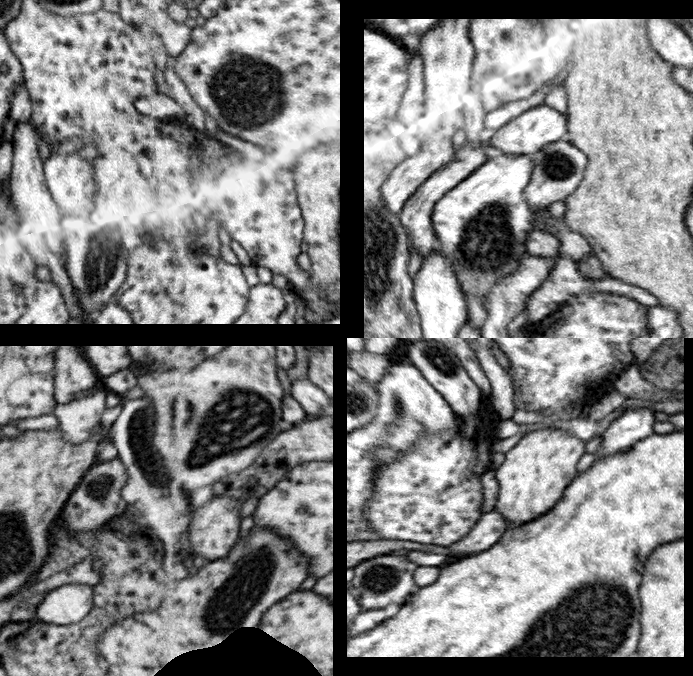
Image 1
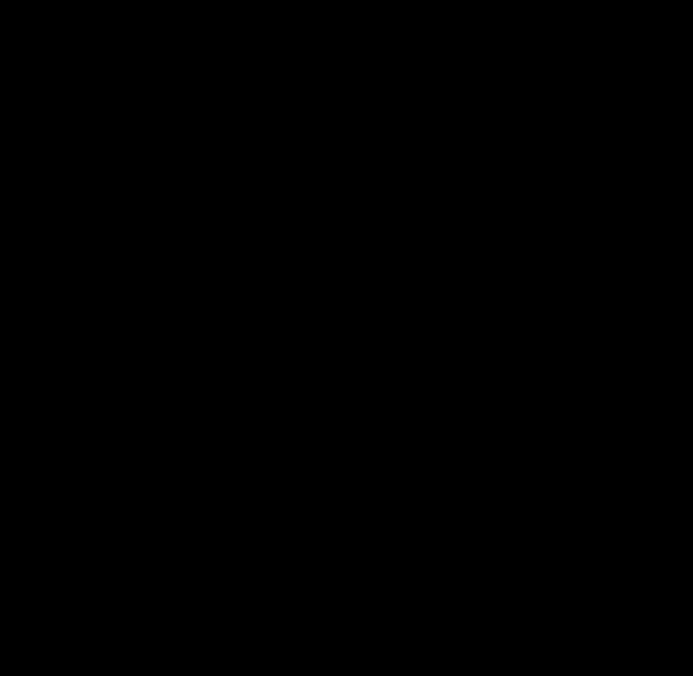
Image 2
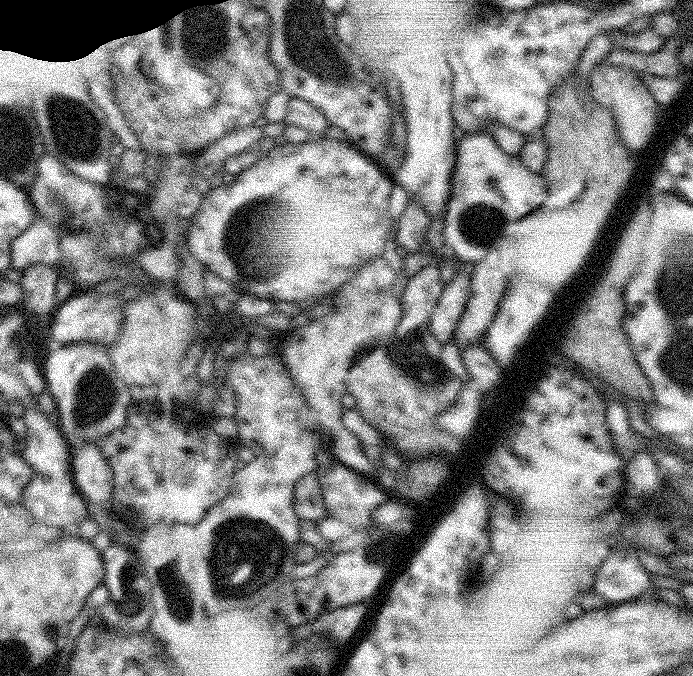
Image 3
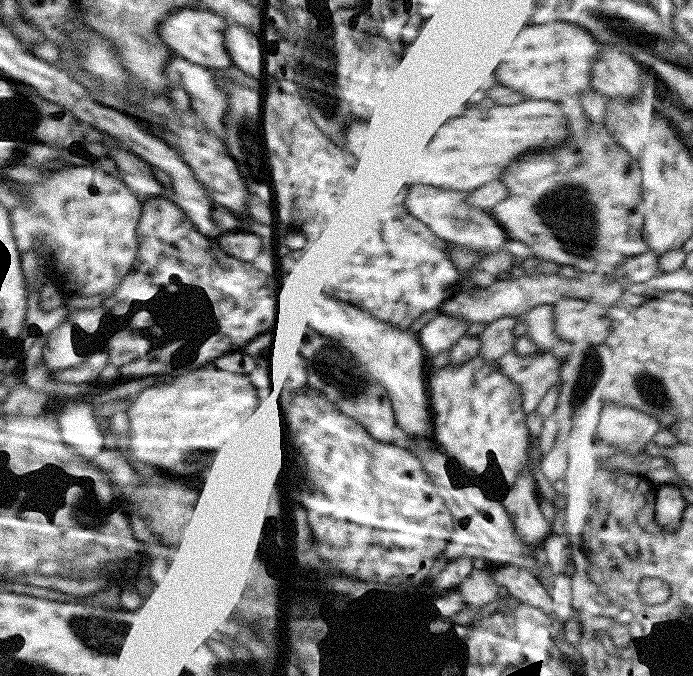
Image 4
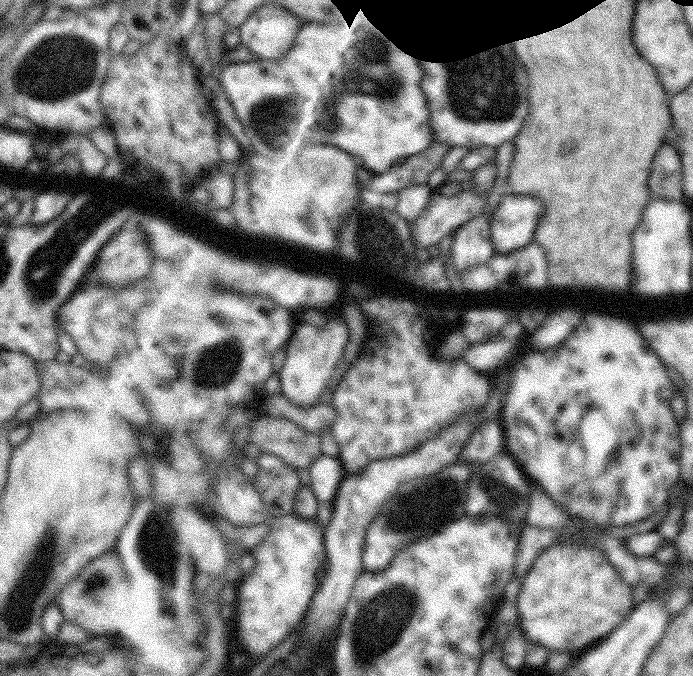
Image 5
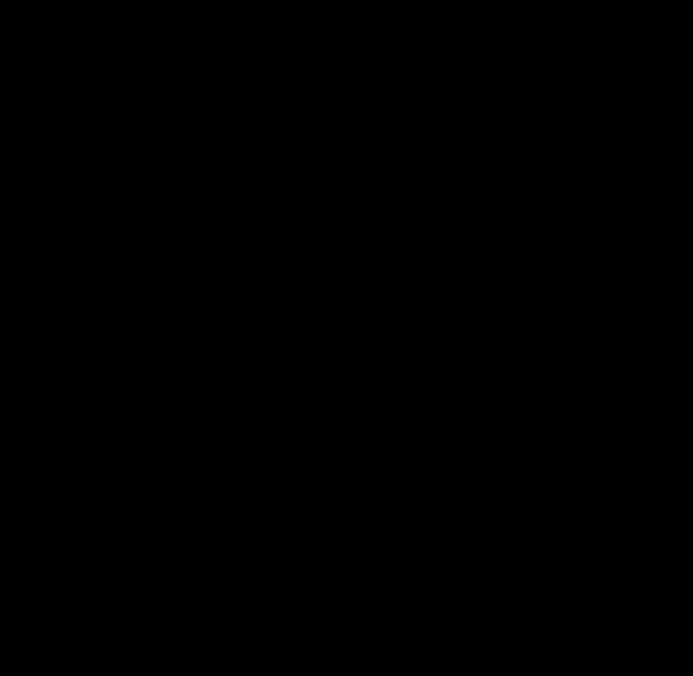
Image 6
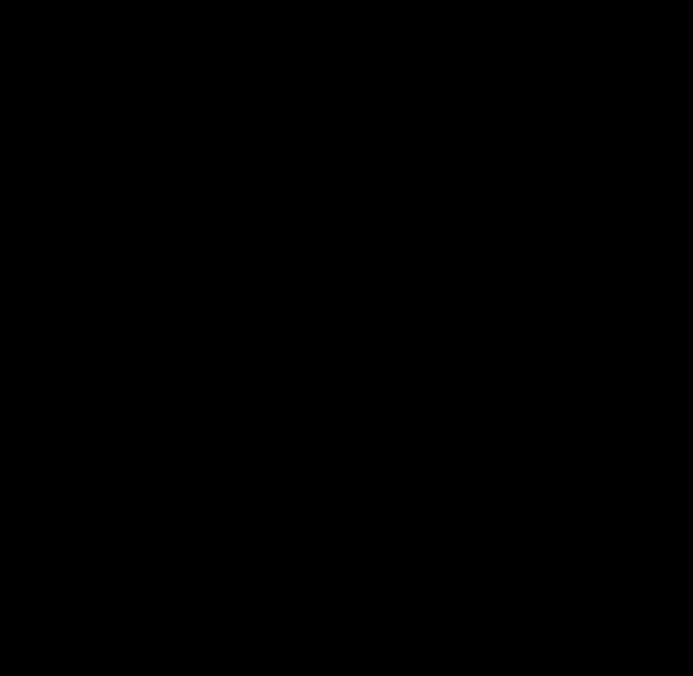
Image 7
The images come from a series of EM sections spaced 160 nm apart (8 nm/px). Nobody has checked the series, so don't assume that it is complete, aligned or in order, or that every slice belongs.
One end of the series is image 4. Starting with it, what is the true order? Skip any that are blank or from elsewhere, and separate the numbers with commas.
4, 5, 3, 1

